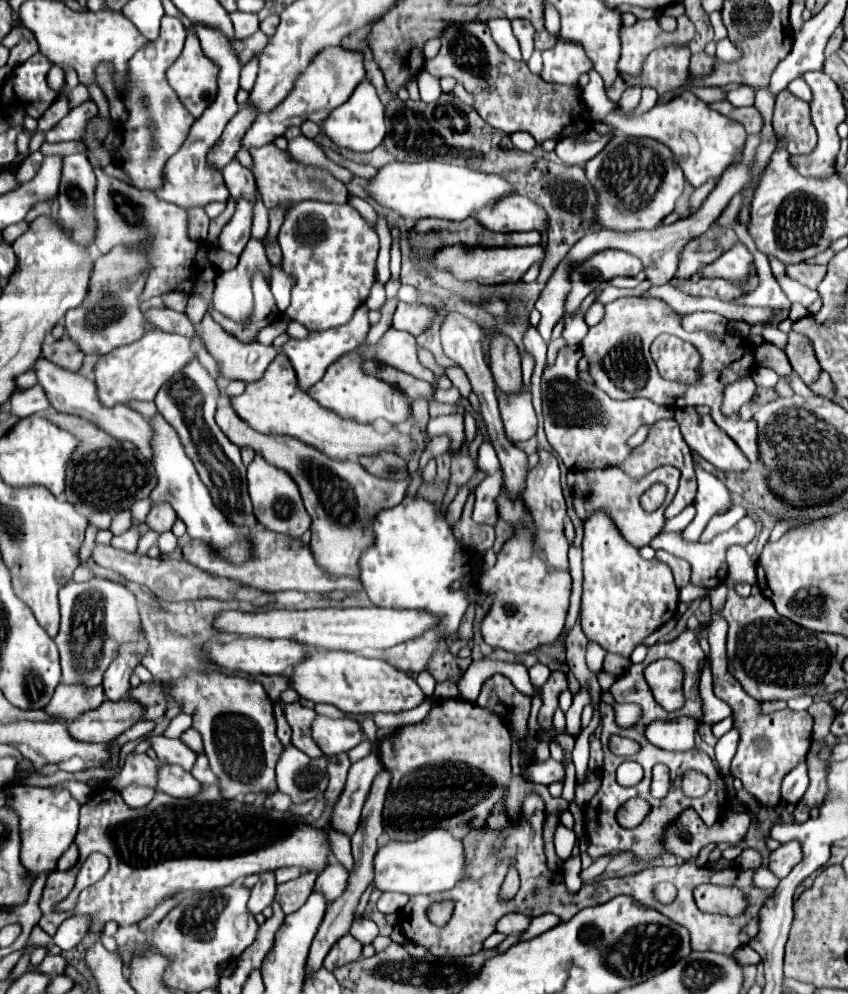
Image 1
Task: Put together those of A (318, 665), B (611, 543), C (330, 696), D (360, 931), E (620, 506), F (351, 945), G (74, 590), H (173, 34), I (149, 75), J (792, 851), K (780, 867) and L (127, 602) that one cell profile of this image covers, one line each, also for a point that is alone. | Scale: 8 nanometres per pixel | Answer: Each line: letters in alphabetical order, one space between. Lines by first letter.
A C
B
D
E
F
G L
H I
J K

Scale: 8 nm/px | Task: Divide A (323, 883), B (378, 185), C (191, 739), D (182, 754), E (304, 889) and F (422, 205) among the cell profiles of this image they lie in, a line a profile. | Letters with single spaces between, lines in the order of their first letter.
A
B F
C
D
E

